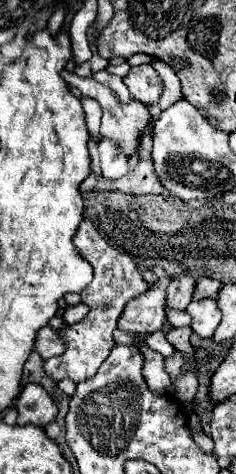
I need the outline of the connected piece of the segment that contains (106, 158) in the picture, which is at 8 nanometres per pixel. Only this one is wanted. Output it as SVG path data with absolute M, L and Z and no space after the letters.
M109 140L99 142L99 156L103 170L101 176L105 180L119 180L129 172L129 162L117 152L117 148L113 148L113 144L109 144Z

